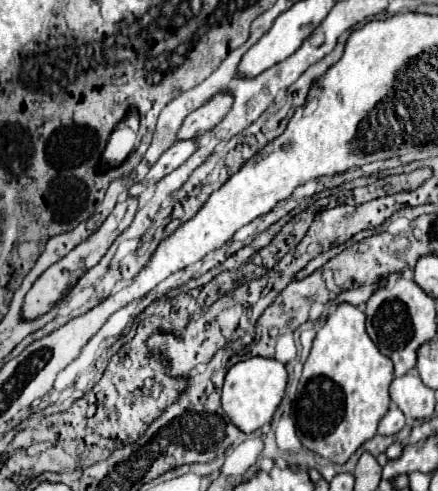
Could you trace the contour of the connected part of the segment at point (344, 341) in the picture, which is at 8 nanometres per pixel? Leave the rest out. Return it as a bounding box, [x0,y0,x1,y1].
[294,303,394,463]

